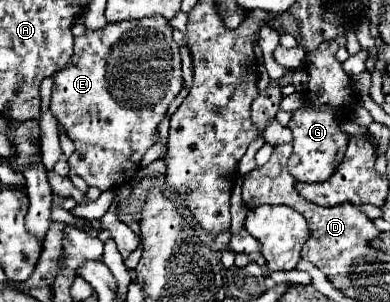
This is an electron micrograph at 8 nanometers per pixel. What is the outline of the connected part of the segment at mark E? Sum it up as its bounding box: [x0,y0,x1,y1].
[50,17,184,191]

